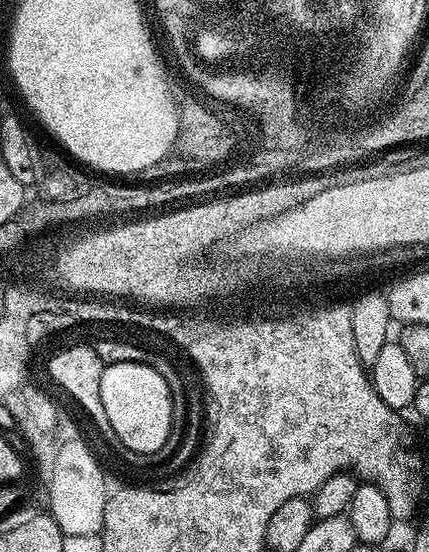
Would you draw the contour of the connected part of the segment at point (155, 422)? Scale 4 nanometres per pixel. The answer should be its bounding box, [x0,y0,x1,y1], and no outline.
[100,361,173,454]

